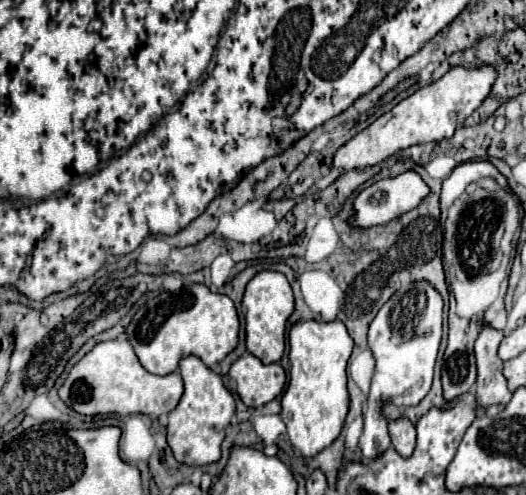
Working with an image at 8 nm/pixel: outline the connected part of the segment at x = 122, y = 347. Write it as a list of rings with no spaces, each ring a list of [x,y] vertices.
[[[118,337],[118,339],[114,339],[114,341],[102,341],[102,343],[96,343],[94,345],[94,349],[92,351],[88,351],[72,369],[70,369],[70,373],[68,373],[68,377],[66,377],[66,381],[62,383],[62,387],[58,389],[58,395],[60,395],[60,399],[68,405],[68,407],[72,407],[74,411],[78,411],[78,413],[82,413],[82,415],[98,415],[98,413],[118,413],[118,415],[132,415],[132,413],[146,413],[146,415],[150,415],[150,417],[160,417],[162,413],[170,413],[176,405],[178,405],[178,401],[180,401],[180,397],[182,397],[182,391],[184,391],[184,385],[182,385],[182,379],[180,379],[180,373],[168,373],[168,375],[154,375],[154,373],[148,373],[142,365],[140,365],[140,361],[138,361],[138,357],[136,357],[136,353],[134,353],[134,349],[132,349],[132,345],[128,343],[128,339],[126,337]]]

